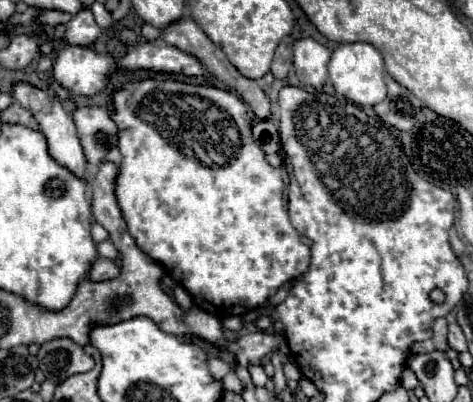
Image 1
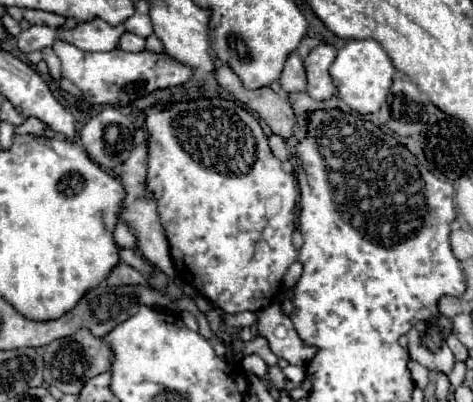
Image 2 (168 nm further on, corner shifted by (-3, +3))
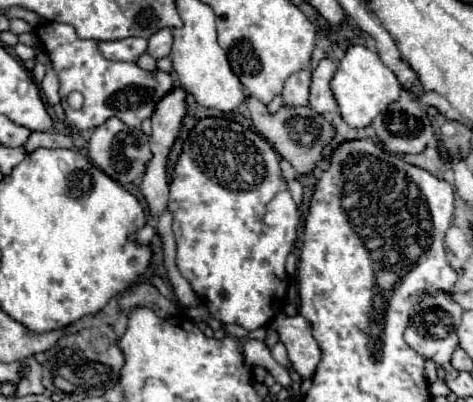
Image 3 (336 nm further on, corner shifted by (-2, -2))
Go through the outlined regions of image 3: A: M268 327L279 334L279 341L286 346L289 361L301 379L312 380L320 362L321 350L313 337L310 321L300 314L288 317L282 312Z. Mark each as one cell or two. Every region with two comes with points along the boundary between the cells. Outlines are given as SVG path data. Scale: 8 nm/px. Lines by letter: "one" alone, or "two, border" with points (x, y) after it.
A: one

